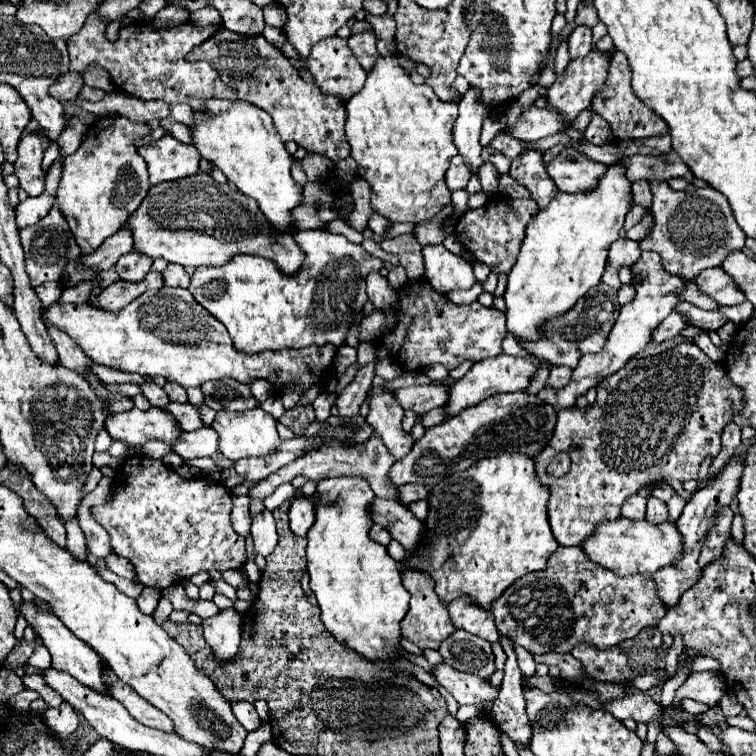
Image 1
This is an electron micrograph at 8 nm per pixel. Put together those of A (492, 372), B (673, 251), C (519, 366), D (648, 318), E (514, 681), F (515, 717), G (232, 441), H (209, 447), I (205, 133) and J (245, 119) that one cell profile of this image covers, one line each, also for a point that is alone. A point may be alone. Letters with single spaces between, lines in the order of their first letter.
A C
B
D
E F
G
H
I J

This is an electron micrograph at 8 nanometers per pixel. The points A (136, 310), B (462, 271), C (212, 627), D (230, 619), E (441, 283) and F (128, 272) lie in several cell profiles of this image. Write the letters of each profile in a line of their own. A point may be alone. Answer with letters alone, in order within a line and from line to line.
A
B E
C D
F

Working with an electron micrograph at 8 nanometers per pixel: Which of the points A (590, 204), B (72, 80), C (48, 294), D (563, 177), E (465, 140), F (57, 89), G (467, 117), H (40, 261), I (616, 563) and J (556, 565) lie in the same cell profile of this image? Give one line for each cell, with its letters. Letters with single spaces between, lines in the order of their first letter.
A
B F
C
D
E G
H
I
J

